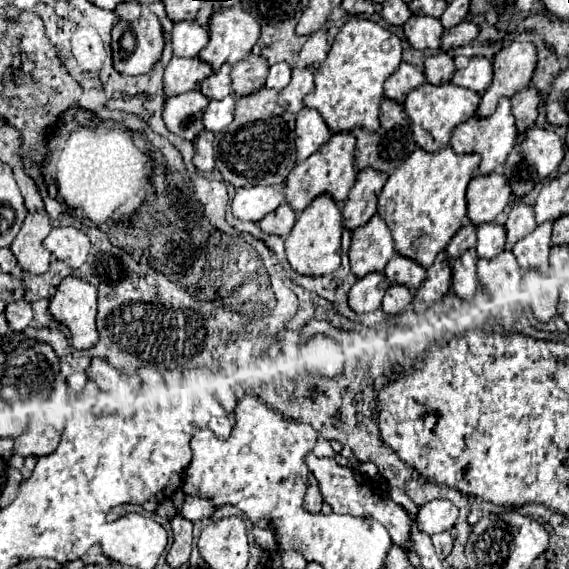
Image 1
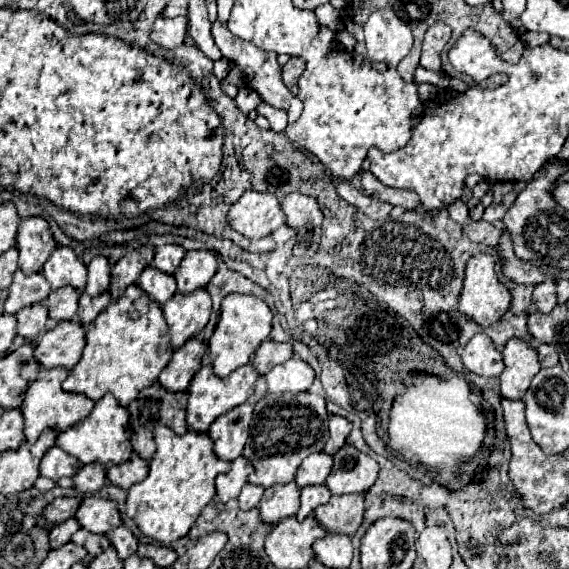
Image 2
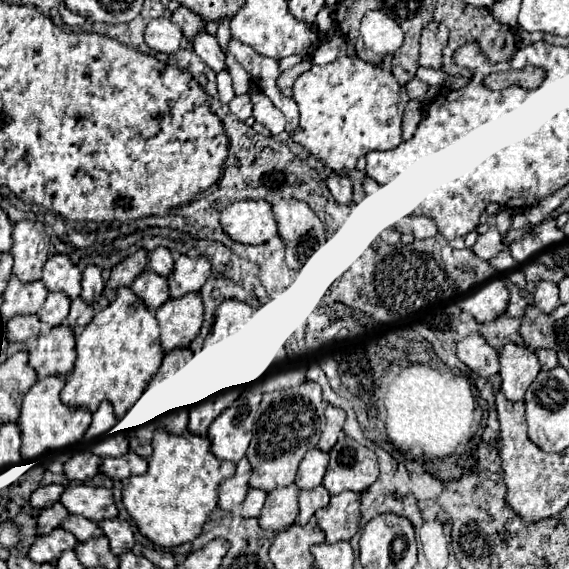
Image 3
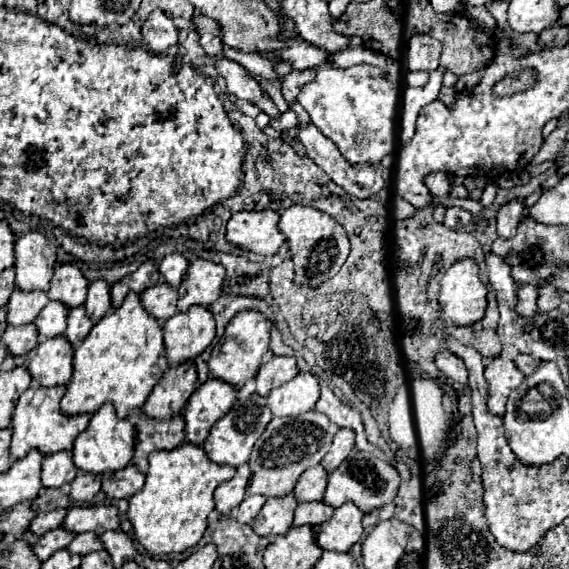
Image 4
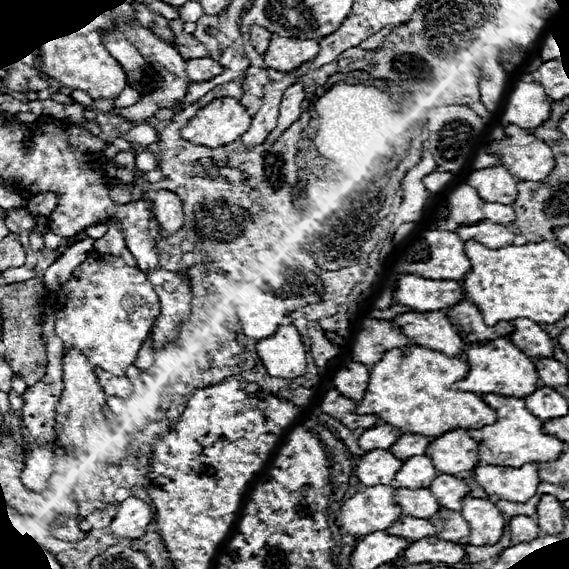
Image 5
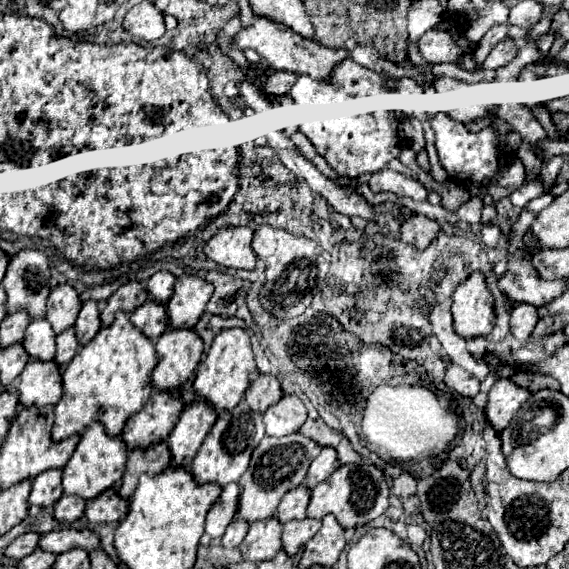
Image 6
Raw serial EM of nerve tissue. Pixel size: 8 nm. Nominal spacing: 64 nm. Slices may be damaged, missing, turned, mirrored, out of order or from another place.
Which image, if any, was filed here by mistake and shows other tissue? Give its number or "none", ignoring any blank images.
none

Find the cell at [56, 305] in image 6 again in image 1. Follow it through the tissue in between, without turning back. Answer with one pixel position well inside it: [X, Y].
[500, 277]

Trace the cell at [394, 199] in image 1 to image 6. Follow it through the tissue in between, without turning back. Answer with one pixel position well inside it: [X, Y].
[111, 377]

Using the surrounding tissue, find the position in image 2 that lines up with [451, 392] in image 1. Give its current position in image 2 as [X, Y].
[142, 153]

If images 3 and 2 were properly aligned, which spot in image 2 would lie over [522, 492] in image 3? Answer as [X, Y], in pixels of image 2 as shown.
[523, 496]

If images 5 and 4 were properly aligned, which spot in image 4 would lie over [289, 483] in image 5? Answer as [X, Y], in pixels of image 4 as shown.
[92, 205]

